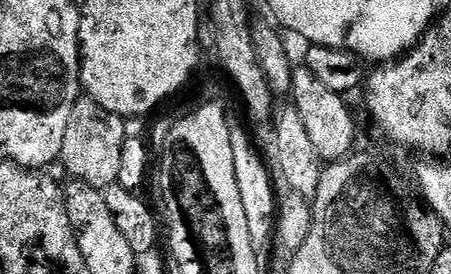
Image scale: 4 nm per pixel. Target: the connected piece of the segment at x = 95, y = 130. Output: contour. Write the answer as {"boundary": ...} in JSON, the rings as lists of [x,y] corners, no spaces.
{"boundary":[[[80,96],[69,114],[69,127],[65,127],[65,143],[61,143],[59,161],[67,168],[67,177],[89,183],[106,191],[118,182],[121,175],[121,147],[129,136],[128,122],[113,111],[105,111],[92,97]]]}

